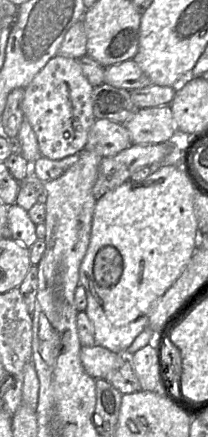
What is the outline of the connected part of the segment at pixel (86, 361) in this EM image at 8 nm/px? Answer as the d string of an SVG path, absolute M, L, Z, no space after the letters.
M97 345L82 346L80 359L86 373L94 379L106 379L110 373L114 373L126 361L129 361L125 354L114 353Z

